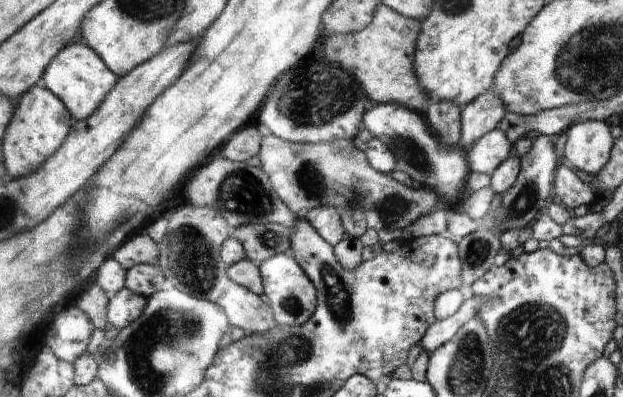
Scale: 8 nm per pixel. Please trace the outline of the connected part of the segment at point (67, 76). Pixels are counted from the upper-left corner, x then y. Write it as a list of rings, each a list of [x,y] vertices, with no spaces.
[[[71,43],[64,48],[47,69],[44,80],[57,96],[71,108],[77,120],[91,118],[106,102],[111,90],[117,86],[119,75],[107,64],[103,57],[87,44]]]

